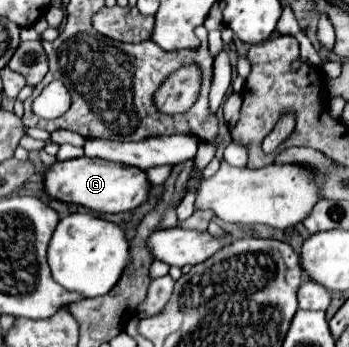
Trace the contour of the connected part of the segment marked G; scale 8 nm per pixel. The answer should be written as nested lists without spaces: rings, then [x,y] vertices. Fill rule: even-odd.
[[[90,157],[56,161],[44,173],[44,189],[52,199],[58,199],[62,203],[82,205],[98,213],[122,213],[136,209],[148,199],[148,187],[150,183],[146,181],[142,169],[126,167],[104,159],[90,159]]]

